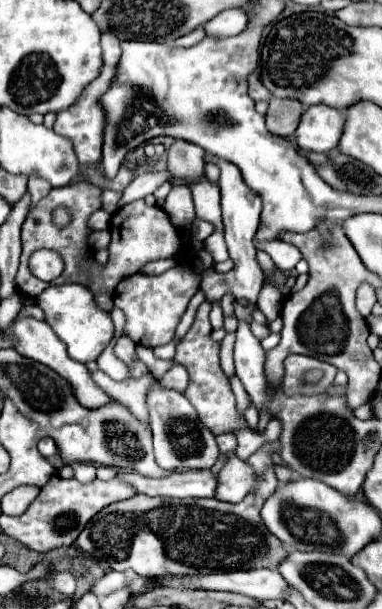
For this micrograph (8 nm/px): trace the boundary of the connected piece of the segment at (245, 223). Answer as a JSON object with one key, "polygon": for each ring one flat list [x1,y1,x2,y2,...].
{"polygon":[[206,155,206,163,214,163,220,169,220,193,222,193,222,219,226,227,226,243,230,251,230,259,234,261,234,267,228,273,216,273,214,271,204,271,202,273,202,291,207,301,221,300,222,297,230,293,235,299,248,299,250,307,256,305,258,293,264,285,264,273,256,261,256,247,254,247,254,235,260,223,260,211,262,211,262,201,258,199,258,193,250,191,246,183,242,183,242,175,238,167,234,167,226,159,218,159,216,155]]}

